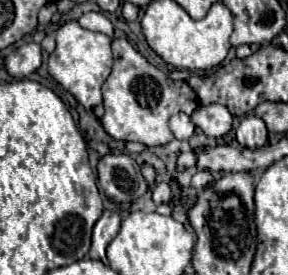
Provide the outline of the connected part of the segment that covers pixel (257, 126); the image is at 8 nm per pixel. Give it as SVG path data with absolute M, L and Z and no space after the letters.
M249 114L237 128L237 142L243 148L261 148L267 142L267 126L261 118Z

